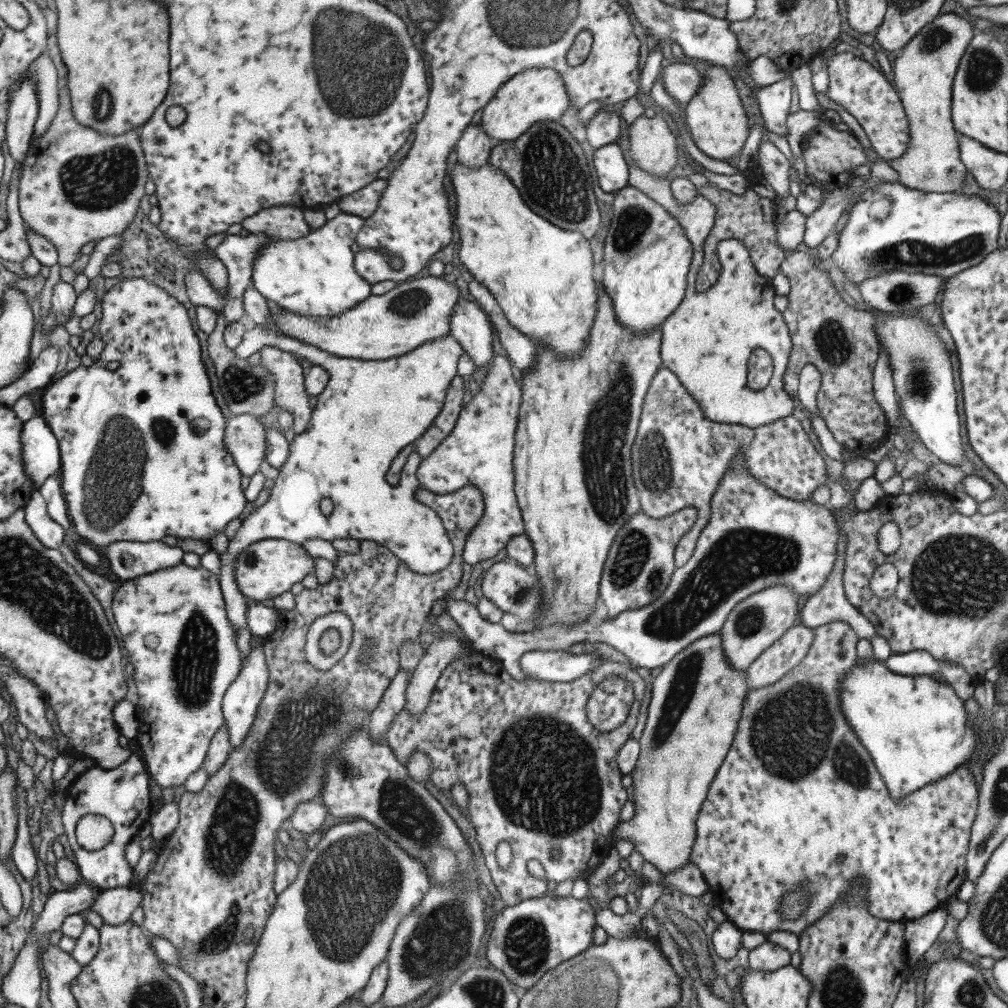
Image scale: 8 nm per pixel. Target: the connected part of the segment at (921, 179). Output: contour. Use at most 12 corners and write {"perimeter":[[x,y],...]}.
{"perimeter":[[945,13],[891,55],[909,142],[901,186],[956,193],[967,170],[950,117],[974,33]]}

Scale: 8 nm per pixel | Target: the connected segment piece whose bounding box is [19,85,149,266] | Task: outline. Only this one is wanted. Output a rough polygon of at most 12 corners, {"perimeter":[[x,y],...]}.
{"perimeter":[[67,85],[22,160],[22,222],[71,266],[149,179],[140,130],[99,134]]}

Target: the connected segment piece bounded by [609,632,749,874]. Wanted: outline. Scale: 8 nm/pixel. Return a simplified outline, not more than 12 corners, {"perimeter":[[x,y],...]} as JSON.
{"perimeter":[[719,632],[651,684],[610,833],[661,874],[689,863],[695,819],[749,690]]}

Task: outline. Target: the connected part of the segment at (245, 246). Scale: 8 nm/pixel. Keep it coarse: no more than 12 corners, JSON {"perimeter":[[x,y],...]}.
{"perimeter":[[226,235],[213,250],[223,264],[228,299],[225,324],[243,316],[242,294],[251,285],[251,265],[273,240]]}

